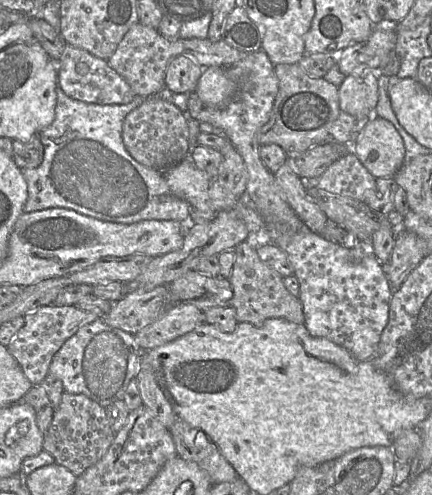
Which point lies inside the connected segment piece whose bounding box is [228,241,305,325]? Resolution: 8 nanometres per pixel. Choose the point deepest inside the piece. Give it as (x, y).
(259, 293)

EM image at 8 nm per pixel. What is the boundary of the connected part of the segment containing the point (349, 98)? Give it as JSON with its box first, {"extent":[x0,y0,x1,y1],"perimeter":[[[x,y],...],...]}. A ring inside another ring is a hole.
{"extent":[338,71,378,117],"perimeter":[[[375,71],[360,76],[348,75],[338,88],[340,110],[355,117],[372,117],[378,102],[378,79]]]}

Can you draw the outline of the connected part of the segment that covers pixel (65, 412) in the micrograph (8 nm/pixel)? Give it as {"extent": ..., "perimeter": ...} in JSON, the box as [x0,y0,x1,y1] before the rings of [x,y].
{"extent":[43,391,115,477],"perimeter":[[[64,391],[44,436],[43,450],[54,457],[56,464],[68,468],[78,477],[103,457],[115,435],[105,408],[83,394]]]}

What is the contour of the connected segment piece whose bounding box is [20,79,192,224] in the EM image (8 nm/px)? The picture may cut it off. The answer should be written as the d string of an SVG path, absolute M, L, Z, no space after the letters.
M58 79L56 92L55 118L39 133L44 148L43 161L36 168L20 168L28 185L24 213L47 208L67 208L93 218L121 224L143 220L174 220L190 224L191 206L170 191L164 171L137 162L123 143L122 127L125 117L148 97L136 96L133 101L123 105L85 103L67 96L58 85Z

